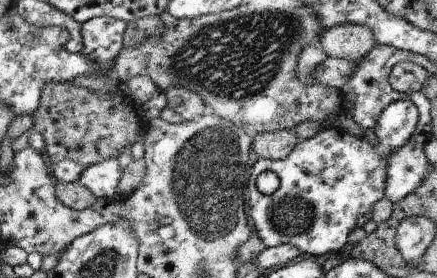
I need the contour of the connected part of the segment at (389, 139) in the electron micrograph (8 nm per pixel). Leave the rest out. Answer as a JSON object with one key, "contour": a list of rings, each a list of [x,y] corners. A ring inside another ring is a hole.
{"contour":[[[413,100],[397,101],[386,107],[381,118],[378,119],[372,137],[378,145],[370,145],[366,137],[354,137],[341,129],[320,130],[314,137],[298,142],[296,149],[286,159],[272,161],[271,159],[257,159],[254,162],[254,175],[250,175],[250,217],[258,237],[266,248],[278,245],[292,245],[298,247],[301,253],[310,253],[322,257],[327,253],[339,251],[348,242],[348,235],[354,229],[364,227],[373,217],[373,207],[385,197],[386,171],[390,155],[406,146],[418,123],[418,108]],[[272,171],[280,180],[280,185],[271,195],[265,195],[256,187],[256,177],[260,173]]]}

